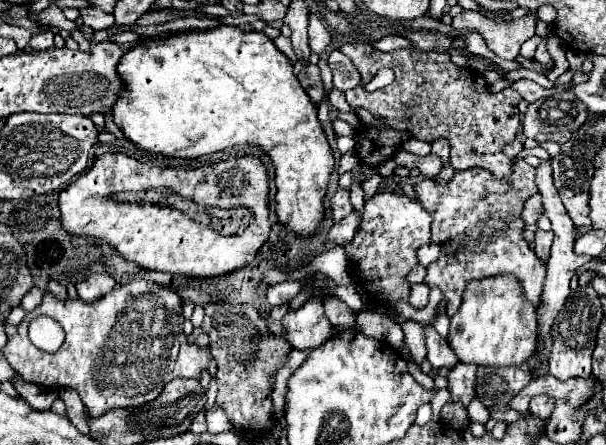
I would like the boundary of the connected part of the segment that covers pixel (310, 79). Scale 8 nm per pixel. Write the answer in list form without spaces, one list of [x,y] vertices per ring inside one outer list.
[[[308,64],[302,68],[302,72],[298,74],[298,80],[302,84],[302,88],[306,90],[306,94],[310,96],[310,100],[320,106],[322,98],[324,98],[324,86],[320,80],[320,68],[316,64]]]

